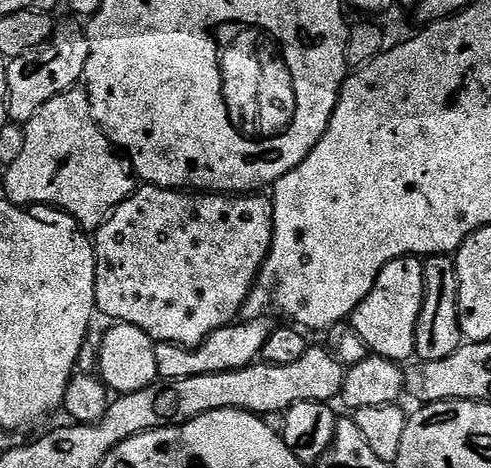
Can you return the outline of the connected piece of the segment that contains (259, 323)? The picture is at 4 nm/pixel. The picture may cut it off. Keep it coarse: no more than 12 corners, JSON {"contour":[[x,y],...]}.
{"contour":[[237,320],[192,348],[153,347],[161,378],[238,370],[258,361],[274,328]]}

